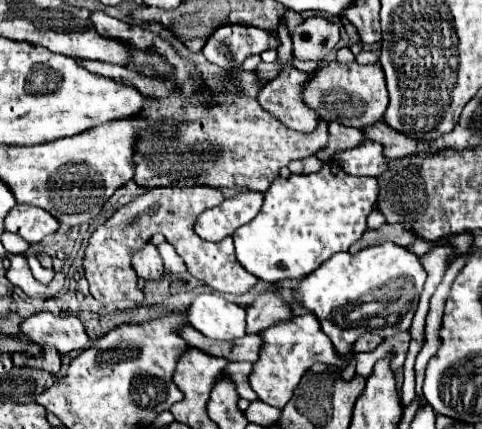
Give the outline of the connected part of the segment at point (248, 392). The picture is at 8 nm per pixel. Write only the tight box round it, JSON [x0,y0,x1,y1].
[219,362,256,400]

